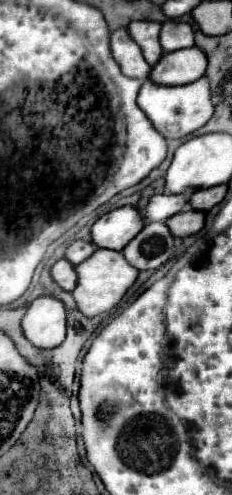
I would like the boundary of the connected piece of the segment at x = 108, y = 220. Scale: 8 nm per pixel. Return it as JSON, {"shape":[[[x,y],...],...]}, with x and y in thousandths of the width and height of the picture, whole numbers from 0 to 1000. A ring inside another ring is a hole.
{"shape":[[[522,416],[435,436],[392,461],[392,485],[418,501],[530,505],[625,457],[625,440],[582,416]]]}

